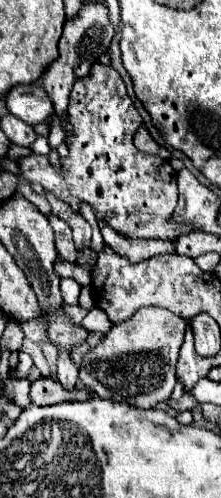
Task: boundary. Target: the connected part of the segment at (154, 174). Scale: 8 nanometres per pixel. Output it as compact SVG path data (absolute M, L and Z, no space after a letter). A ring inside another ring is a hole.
M94 64L90 74L82 80L78 80L72 88L70 94L70 104L68 104L68 116L72 122L72 138L68 144L68 156L60 160L60 170L56 170L48 156L32 154L28 158L20 160L20 168L24 178L32 184L38 182L44 186L44 190L52 192L56 198L66 202L72 212L80 212L80 204L86 202L96 220L102 220L110 224L116 232L120 232L126 238L156 238L156 240L176 240L184 234L196 232L198 228L190 222L174 222L172 212L178 202L178 188L176 188L176 172L170 166L168 160L162 160L158 156L150 156L140 152L134 144L132 138L136 130L142 126L142 116L134 108L132 100L126 94L126 86L120 78L120 74L108 66L108 64Z

